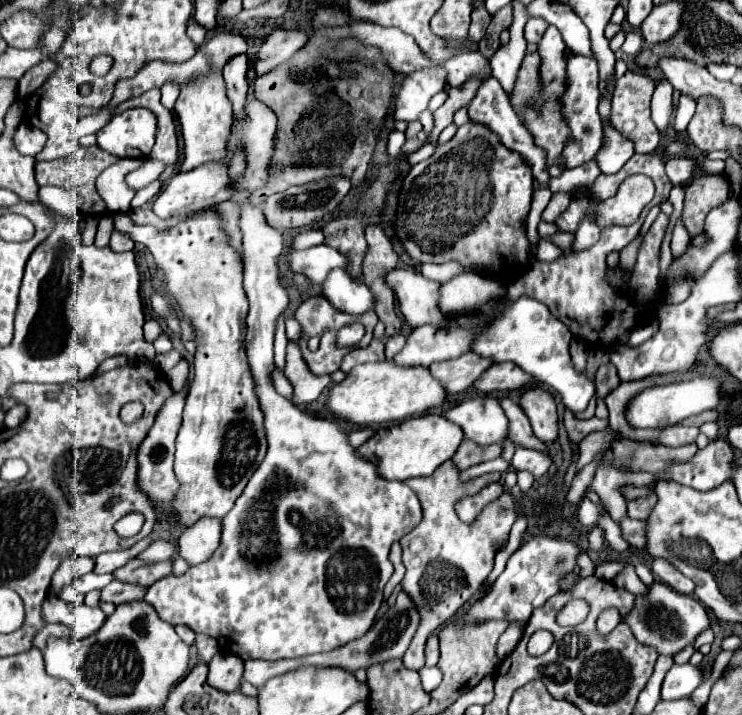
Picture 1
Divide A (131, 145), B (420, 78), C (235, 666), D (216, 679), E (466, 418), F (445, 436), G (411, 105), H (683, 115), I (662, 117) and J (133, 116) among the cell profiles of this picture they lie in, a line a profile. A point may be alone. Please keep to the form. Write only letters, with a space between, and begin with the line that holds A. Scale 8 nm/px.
A J
B G
C D
E
F
H
I

